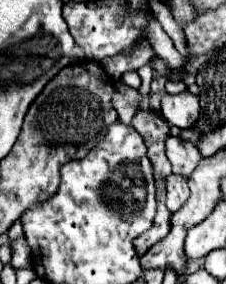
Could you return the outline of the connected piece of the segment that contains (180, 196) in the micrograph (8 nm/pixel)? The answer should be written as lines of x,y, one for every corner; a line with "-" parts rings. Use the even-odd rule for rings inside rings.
169,175
167,177
167,209
175,213
183,203
189,199
189,187
187,187
187,177
177,177

